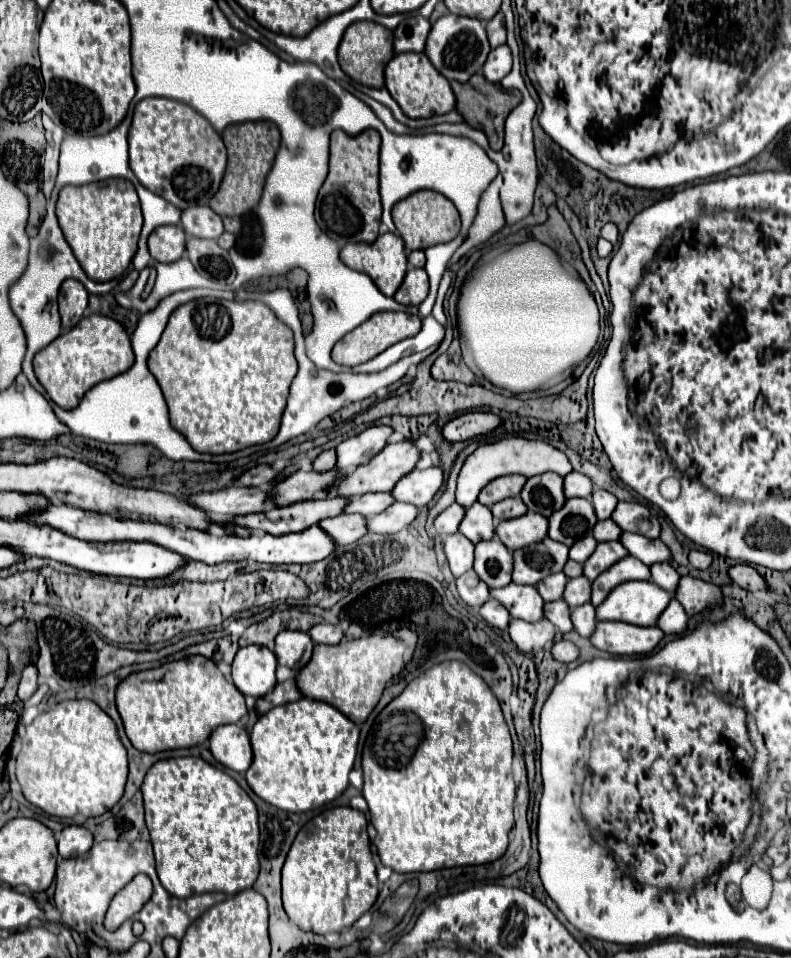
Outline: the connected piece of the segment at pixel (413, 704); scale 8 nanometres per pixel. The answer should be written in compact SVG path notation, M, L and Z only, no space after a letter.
M451 660L451 662L441 662L421 676L417 676L413 682L407 684L407 688L387 706L383 712L377 716L367 742L363 746L363 796L369 804L371 812L371 824L377 830L377 836L373 840L379 860L393 868L395 872L431 872L431 870L443 870L443 868L457 868L457 866L479 866L479 864L489 864L497 858L501 858L507 850L509 844L509 832L515 824L513 818L513 800L515 800L515 780L513 780L513 742L509 728L505 724L503 712L499 708L497 698L493 696L491 688L475 674L471 668L467 668L463 662Z

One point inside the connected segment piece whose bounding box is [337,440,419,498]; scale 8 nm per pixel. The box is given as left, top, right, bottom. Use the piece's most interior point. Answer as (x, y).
(382, 472)

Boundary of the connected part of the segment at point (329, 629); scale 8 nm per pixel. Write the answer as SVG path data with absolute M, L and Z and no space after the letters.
M317 624L309 630L309 636L313 638L315 644L339 644L343 640L343 630L333 624Z

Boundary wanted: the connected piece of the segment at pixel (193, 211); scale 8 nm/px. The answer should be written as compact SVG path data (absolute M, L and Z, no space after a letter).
M193 206L183 210L181 224L187 236L195 238L213 238L217 240L225 228L219 214L215 214L209 206Z

